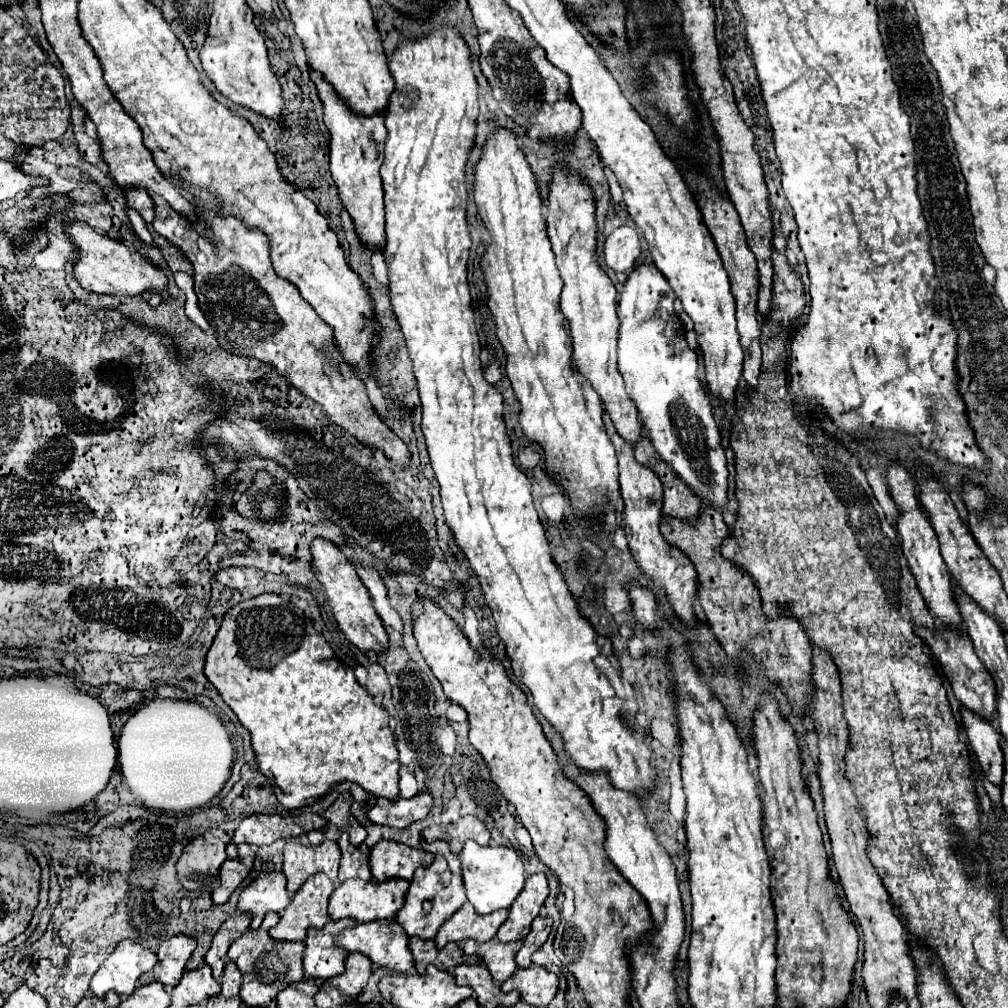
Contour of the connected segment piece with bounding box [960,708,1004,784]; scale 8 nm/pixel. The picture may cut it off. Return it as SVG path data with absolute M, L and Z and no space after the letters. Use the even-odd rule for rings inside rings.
M960 708L960 714L962 714L964 730L968 732L968 738L970 738L970 746L986 778L994 784L1000 784L1004 776L1004 756L998 744L1000 734L992 728L992 724L976 716L976 712L968 712L968 708Z

